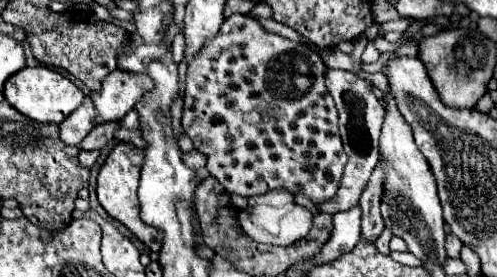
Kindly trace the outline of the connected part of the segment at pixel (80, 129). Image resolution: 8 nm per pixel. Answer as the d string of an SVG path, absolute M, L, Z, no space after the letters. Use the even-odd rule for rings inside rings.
M89 95L85 97L85 101L81 103L79 109L75 109L59 127L61 127L61 141L67 145L79 145L85 137L85 133L89 133L89 129L93 129L93 101L89 101Z

